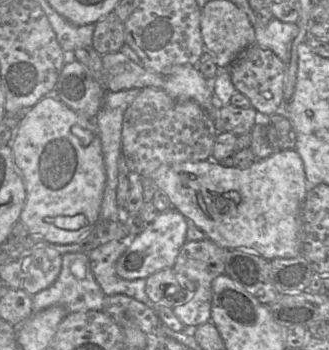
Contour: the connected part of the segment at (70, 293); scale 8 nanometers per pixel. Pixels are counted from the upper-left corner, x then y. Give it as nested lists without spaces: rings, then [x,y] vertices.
[[[65,253],[62,256],[61,272],[54,283],[32,296],[32,311],[35,314],[54,305],[64,307],[68,313],[102,311],[104,297],[104,292],[93,276],[87,254]]]

